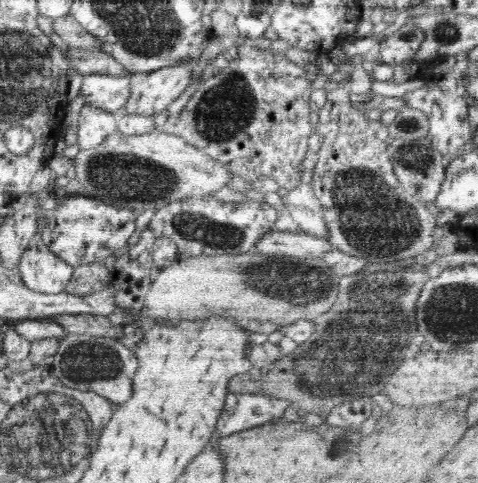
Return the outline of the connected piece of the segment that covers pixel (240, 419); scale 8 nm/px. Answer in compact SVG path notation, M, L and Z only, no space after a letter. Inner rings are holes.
M228 393L224 411L218 419L216 431L230 435L254 426L274 423L283 418L290 402L284 398L260 399L253 394Z

